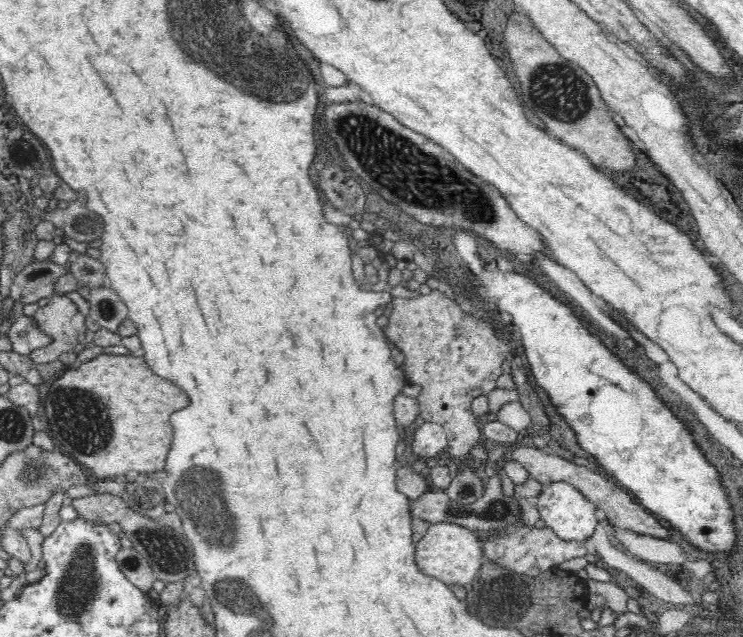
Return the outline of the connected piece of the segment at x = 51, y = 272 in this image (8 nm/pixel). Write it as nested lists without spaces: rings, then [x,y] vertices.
[[[32,262],[20,272],[12,281],[10,297],[20,302],[36,303],[42,297],[54,294],[52,284],[64,274],[64,269],[58,264],[36,264]]]

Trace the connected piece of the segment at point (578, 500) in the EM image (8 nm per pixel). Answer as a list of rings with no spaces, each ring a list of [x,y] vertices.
[[[552,478],[548,482],[540,482],[542,490],[532,502],[536,505],[536,510],[540,516],[540,523],[555,530],[555,533],[562,538],[574,538],[589,542],[594,526],[597,525],[599,511],[578,488],[573,484]]]

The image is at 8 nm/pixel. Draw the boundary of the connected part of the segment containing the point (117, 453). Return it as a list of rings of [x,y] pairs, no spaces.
[[[101,353],[87,362],[77,361],[70,367],[64,367],[38,399],[42,429],[56,443],[56,448],[78,462],[83,469],[86,468],[89,476],[98,478],[124,475],[129,470],[136,470],[142,475],[161,470],[172,436],[168,416],[172,414],[172,410],[184,408],[188,404],[188,396],[170,380],[157,375],[139,353]]]

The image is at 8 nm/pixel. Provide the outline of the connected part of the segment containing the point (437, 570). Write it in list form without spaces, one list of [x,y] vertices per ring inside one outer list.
[[[438,520],[429,524],[426,534],[417,543],[416,562],[421,572],[431,574],[447,585],[467,585],[478,572],[483,560],[483,542],[478,532],[455,522]]]

